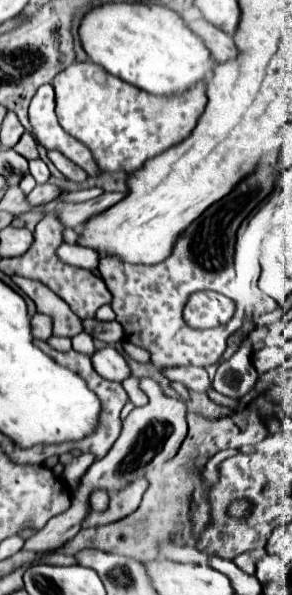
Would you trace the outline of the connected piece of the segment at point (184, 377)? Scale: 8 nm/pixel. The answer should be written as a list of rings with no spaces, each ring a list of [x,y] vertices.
[[[176,367],[176,369],[162,369],[164,375],[170,381],[180,381],[184,387],[188,387],[190,391],[198,391],[198,393],[206,393],[210,391],[210,379],[204,367]]]

